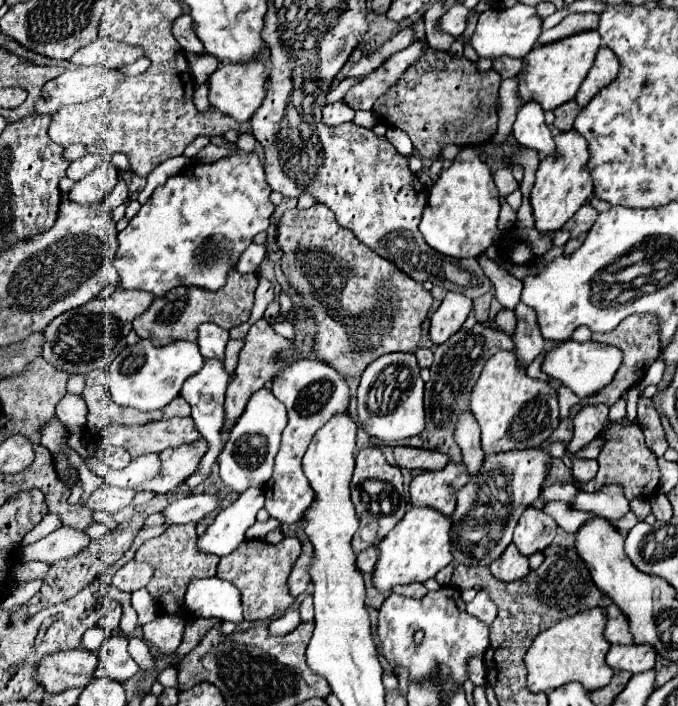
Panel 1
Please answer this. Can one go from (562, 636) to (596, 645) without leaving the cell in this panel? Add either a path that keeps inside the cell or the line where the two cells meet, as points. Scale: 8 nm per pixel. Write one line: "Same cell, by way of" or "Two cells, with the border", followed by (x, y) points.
Same cell, by way of (580, 633)

